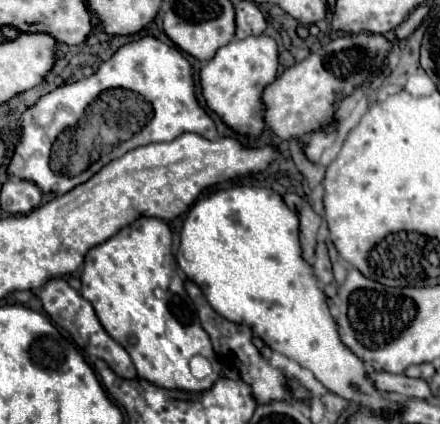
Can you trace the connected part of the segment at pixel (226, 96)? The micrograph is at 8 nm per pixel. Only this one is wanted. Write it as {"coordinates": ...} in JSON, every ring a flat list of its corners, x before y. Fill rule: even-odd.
{"coordinates":[[260,34,244,40,232,40,222,46,212,60,200,70,202,94,212,108,232,130,240,134,260,134,264,130,262,90,278,76,278,46,276,40]]}

